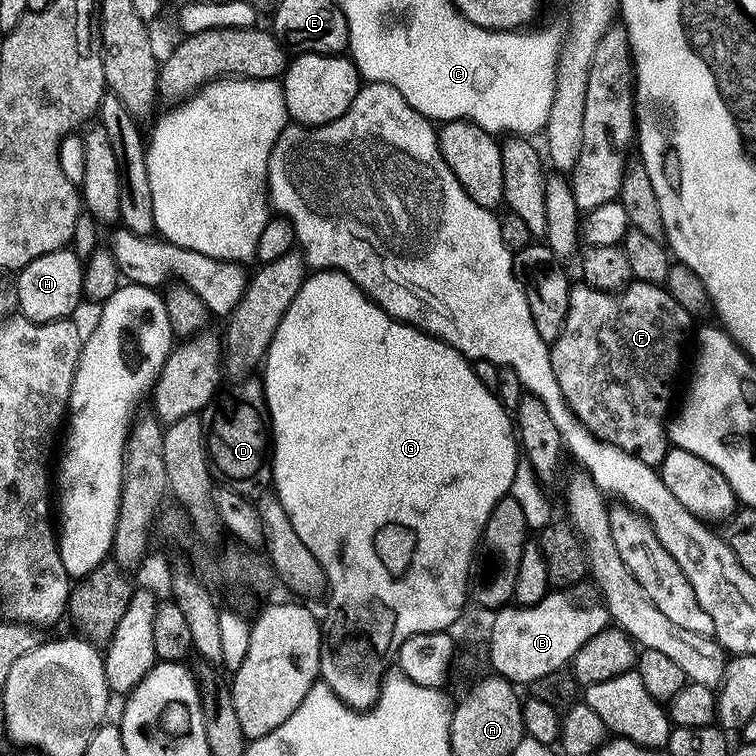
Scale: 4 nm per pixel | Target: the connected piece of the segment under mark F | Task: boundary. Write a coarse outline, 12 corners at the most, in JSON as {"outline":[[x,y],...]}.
{"outline":[[667,287],[568,290],[570,410],[642,462],[670,447],[694,317]]}

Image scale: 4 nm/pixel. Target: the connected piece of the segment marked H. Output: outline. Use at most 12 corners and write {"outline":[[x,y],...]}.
{"outline":[[59,248],[15,273],[19,315],[67,320],[84,295],[84,264]]}

